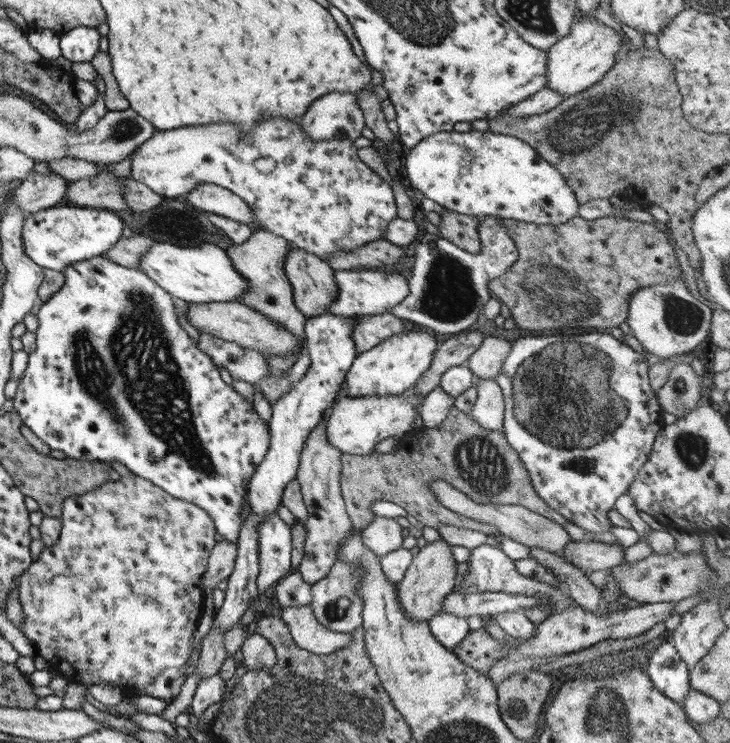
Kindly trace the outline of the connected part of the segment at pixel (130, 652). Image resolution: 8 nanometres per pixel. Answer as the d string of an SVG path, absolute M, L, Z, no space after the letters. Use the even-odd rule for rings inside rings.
M134 474L120 477L117 481L109 480L84 494L66 497L60 511L62 528L59 539L53 545L45 546L38 559L32 561L32 566L28 566L28 570L19 578L19 601L24 613L24 621L19 625L20 632L33 642L37 654L66 678L68 683L77 683L86 687L92 684L113 684L121 688L128 697L134 695L136 688L139 688L142 695L164 700L175 699L187 678L188 658L193 651L191 644L204 610L205 591L202 578L208 570L210 553L217 543L214 539L217 528L214 526L213 518L210 518L205 510L192 504L192 501L180 500L153 482Z

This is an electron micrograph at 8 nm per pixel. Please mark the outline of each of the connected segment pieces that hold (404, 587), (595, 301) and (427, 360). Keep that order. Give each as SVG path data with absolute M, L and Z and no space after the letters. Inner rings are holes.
M444 539L422 542L415 550L414 558L405 572L404 578L396 584L397 601L401 609L413 619L430 620L441 610L444 599L452 592L458 582L456 560L452 555L451 545Z
M576 215L560 225L535 225L510 219L502 219L509 235L519 250L517 261L506 274L488 283L489 290L505 304L521 332L532 336L556 336L583 334L583 328L564 329L564 326L588 326L588 330L609 332L627 321L630 296L638 289L655 284L668 284L682 278L682 269L674 253L669 237L654 225L620 216L596 220L584 220Z
M417 328L392 336L380 342L380 345L376 345L372 350L358 353L345 376L345 396L358 398L378 395L383 397L410 391L424 372L430 369L437 347L438 342L434 336L427 334L424 329Z

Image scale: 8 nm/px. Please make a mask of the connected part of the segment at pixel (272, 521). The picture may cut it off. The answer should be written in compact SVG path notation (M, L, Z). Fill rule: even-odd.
M273 512L257 526L257 534L260 566L257 587L262 592L293 569L291 527Z

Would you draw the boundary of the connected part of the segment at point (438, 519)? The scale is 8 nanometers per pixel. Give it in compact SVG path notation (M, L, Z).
M454 406L436 428L414 429L402 439L401 445L392 453L382 454L374 451L362 456L344 452L341 456L341 461L341 495L345 502L348 516L351 517L351 524L356 529L362 529L372 522L375 514L371 511L371 506L374 502L389 501L405 508L409 515L418 520L420 526L432 526L432 528L436 529L442 524L449 524L459 528L480 531L484 534L500 533L491 524L480 523L473 518L456 514L456 512L452 512L452 510L442 506L438 502L437 496L429 488L434 479L442 479L449 482L454 488L464 491L464 494L467 494L478 504L518 504L559 524L563 525L567 522L561 514L558 514L558 511L552 510L552 507L548 506L536 494L524 463L520 460L519 454L508 445L503 432L494 432L494 430L482 428L470 414L458 411Z

